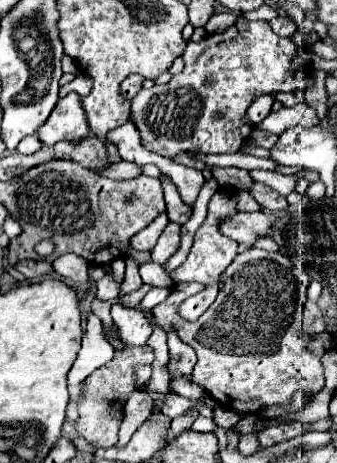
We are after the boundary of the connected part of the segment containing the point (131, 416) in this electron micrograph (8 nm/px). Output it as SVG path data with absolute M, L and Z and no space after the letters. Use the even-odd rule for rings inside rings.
M135 390L125 405L125 416L119 430L119 441L117 446L126 445L132 434L151 415L154 404L154 396L148 391Z

